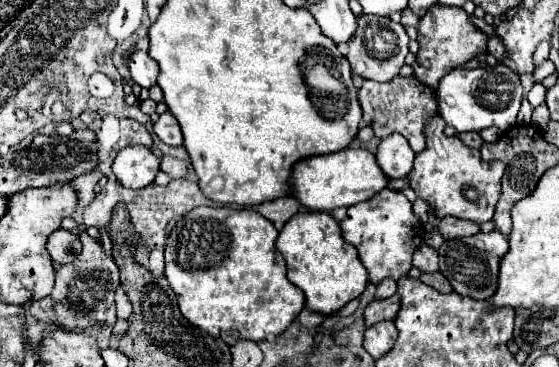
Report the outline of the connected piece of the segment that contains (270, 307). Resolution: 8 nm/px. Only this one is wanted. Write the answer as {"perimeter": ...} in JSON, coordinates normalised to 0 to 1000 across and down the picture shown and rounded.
{"perimeter":[[[351,567],[326,589],[304,627],[297,659],[297,757],[318,812],[326,861],[340,872],[361,905],[401,926],[408,943],[426,926],[465,932],[483,910],[504,910],[544,839],[540,790],[533,790],[512,757],[512,719],[504,692],[494,681],[497,627],[483,599],[444,567]]]}

